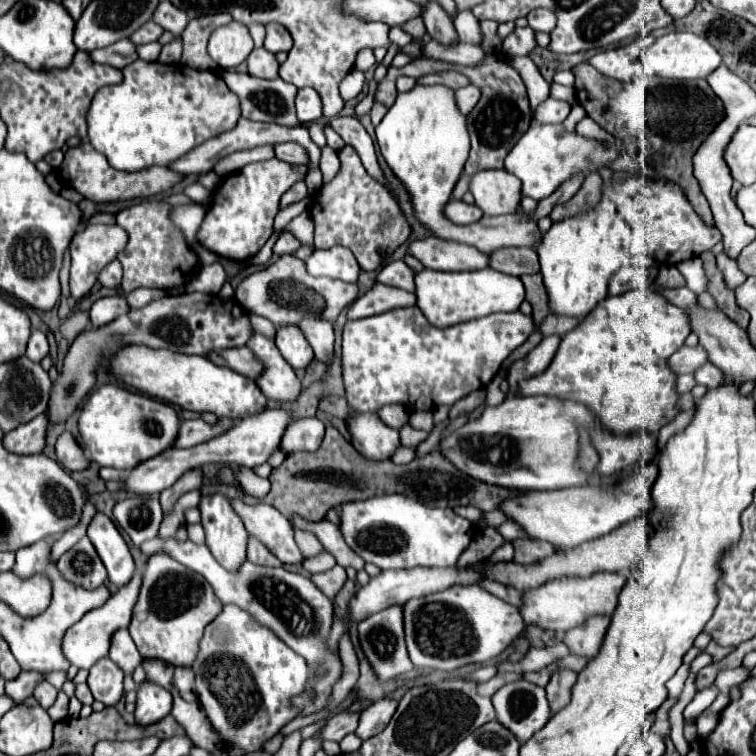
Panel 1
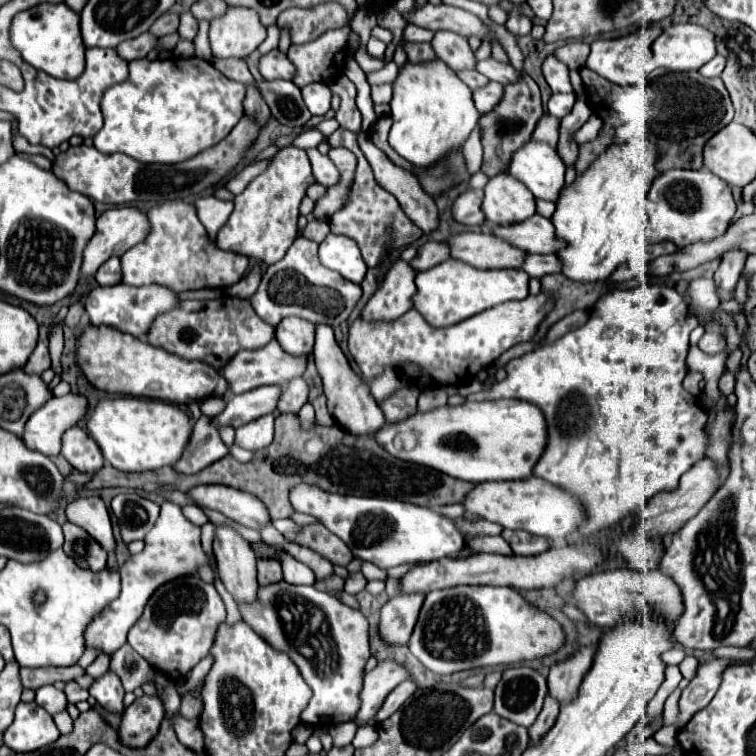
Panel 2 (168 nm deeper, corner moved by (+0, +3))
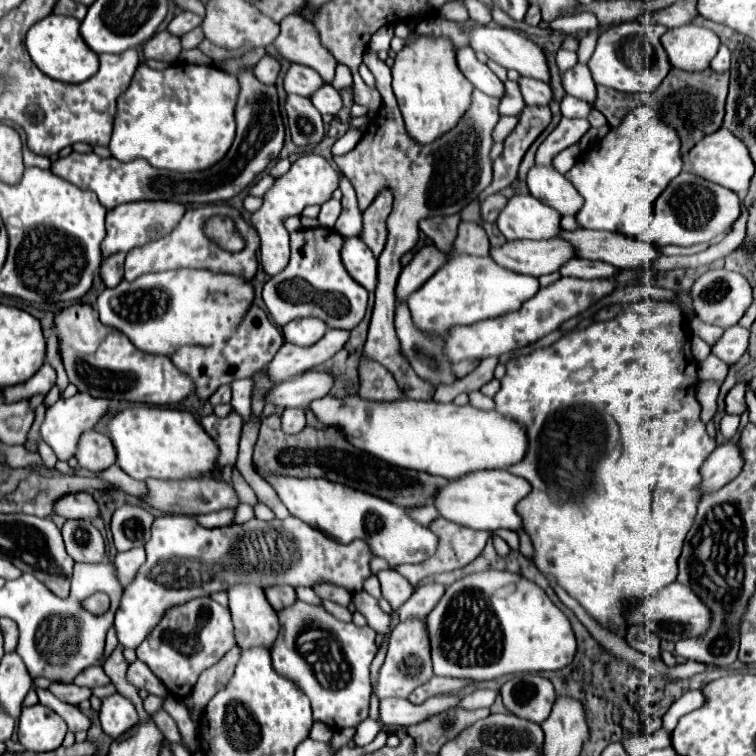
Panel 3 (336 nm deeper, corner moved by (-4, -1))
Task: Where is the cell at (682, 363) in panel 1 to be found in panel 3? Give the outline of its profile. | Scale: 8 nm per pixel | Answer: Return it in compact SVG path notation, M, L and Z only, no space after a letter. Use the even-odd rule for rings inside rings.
M732 326L712 346L712 354L718 356L720 360L724 360L726 364L734 364L736 360L740 360L742 352L748 348L748 338L750 338L750 330L748 328Z

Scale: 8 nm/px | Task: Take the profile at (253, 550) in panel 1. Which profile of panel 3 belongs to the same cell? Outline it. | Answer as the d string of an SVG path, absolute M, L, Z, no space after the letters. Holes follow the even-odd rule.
M274 586L274 588L268 588L266 598L268 598L270 606L276 612L280 612L280 608L288 608L288 604L296 602L296 592L292 586Z

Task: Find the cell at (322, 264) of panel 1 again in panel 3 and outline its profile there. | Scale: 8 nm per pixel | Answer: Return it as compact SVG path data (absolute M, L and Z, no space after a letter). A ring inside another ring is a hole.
M346 238L342 248L342 262L348 274L358 284L362 284L368 292L376 290L378 260L372 256L372 250L360 238Z

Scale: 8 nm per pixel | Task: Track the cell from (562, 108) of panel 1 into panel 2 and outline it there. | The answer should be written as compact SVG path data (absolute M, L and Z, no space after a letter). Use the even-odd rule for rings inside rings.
M572 92L570 94L552 94L548 100L548 112L556 118L564 118L572 110L574 100L576 100L576 96Z

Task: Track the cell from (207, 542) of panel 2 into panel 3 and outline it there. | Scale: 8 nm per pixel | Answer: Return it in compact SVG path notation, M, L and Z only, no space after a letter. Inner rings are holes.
M246 503L240 504L242 505L239 505L236 510L233 524L243 524L244 522L247 522L248 520L254 517L253 508L250 505L243 505Z

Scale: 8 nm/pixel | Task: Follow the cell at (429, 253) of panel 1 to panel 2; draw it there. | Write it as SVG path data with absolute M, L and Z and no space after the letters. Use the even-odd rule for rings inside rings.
M460 232L444 240L450 248L450 258L462 260L474 268L520 268L524 252L510 246L508 242L478 232Z

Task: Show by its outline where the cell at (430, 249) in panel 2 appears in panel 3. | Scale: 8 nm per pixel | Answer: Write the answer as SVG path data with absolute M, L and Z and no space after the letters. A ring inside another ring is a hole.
M460 222L458 238L454 242L454 254L474 254L474 256L486 256L490 248L488 234L484 228L476 222Z

